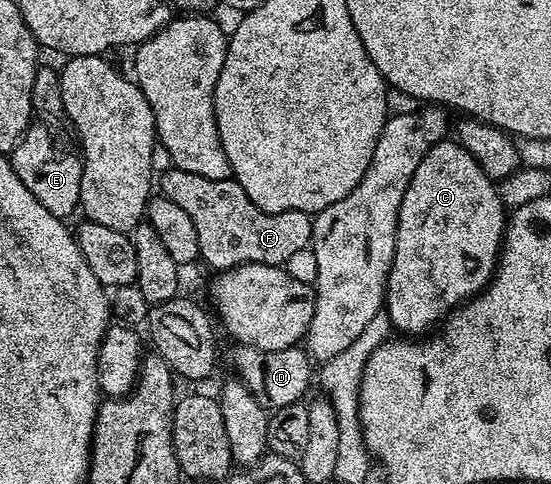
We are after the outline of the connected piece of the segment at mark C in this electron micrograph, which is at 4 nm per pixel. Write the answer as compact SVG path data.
M443 141L428 149L424 161L416 165L412 181L408 181L398 214L394 264L386 282L384 304L391 328L406 337L425 336L431 329L437 328L454 308L483 291L498 265L507 218L508 211L495 180L486 176L468 149L456 141Z

